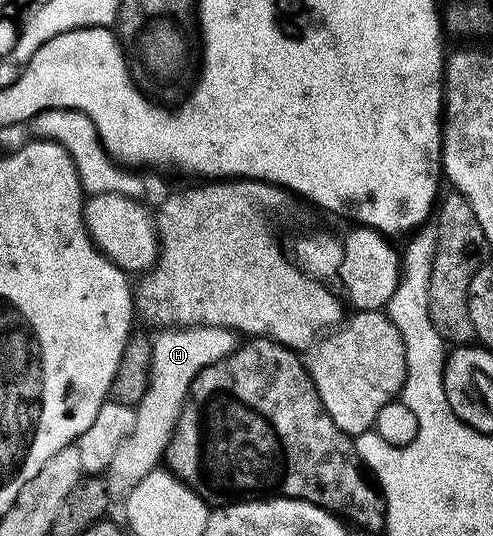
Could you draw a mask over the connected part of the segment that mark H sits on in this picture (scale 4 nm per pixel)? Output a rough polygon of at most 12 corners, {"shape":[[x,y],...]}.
{"shape":[[222,326],[153,339],[134,427],[104,471],[114,496],[159,469],[190,385],[236,349]]}

